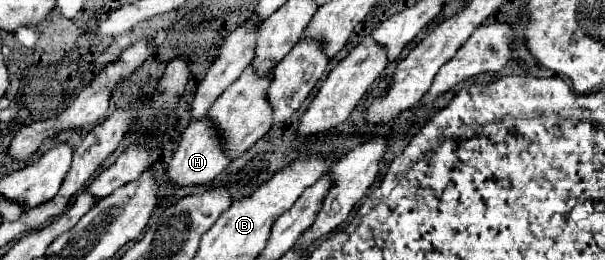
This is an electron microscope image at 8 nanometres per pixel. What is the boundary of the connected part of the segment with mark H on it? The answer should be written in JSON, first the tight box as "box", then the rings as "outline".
{"box":[165,117,229,187],"outline":[[[207,117],[189,123],[189,127],[183,133],[183,139],[179,143],[179,149],[173,153],[171,161],[165,167],[165,181],[171,187],[193,187],[193,185],[207,185],[213,179],[217,179],[229,165],[227,157],[219,153],[221,145],[215,145],[215,137],[207,133]]]}

